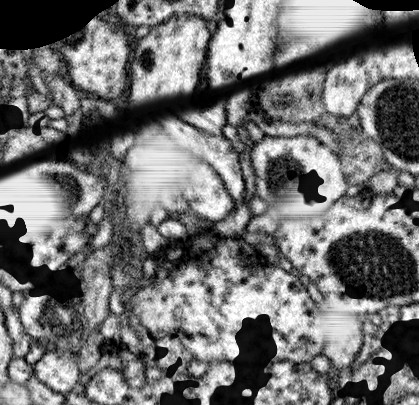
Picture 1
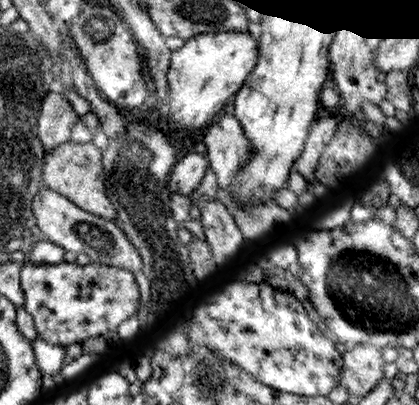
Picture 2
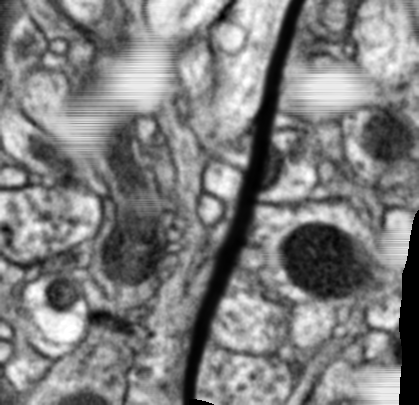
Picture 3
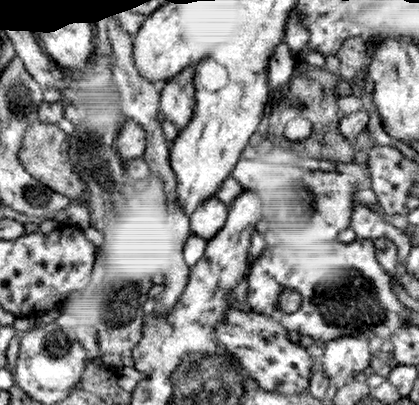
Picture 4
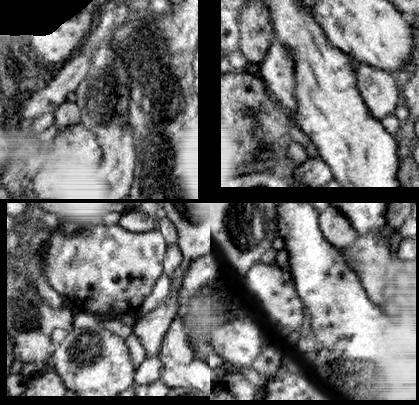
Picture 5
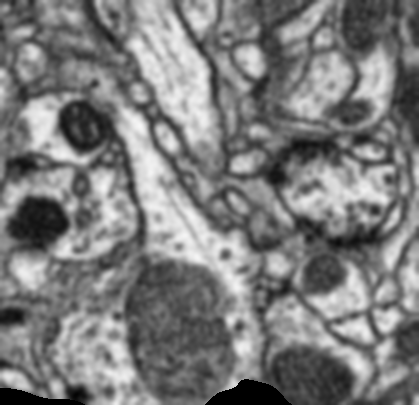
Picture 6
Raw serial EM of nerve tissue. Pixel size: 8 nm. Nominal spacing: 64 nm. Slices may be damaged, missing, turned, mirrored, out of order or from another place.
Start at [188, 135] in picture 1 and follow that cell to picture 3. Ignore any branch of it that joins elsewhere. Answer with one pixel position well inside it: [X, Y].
[243, 153]

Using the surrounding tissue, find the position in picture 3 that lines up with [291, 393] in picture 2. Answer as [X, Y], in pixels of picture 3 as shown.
[241, 354]

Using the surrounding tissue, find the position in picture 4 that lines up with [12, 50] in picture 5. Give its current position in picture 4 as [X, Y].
[102, 46]

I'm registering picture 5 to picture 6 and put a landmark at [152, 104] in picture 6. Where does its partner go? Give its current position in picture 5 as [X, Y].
[335, 181]

